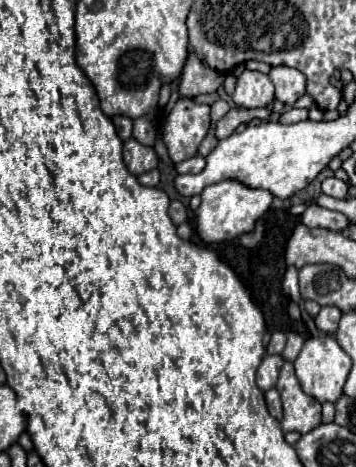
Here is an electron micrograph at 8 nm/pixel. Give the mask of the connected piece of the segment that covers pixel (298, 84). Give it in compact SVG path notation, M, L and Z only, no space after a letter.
M275 66L269 72L269 78L275 86L275 98L287 106L293 106L299 96L305 94L305 76L291 66Z

